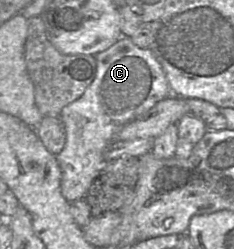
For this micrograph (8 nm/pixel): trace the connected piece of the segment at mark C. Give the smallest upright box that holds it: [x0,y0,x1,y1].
[56,36,172,202]

